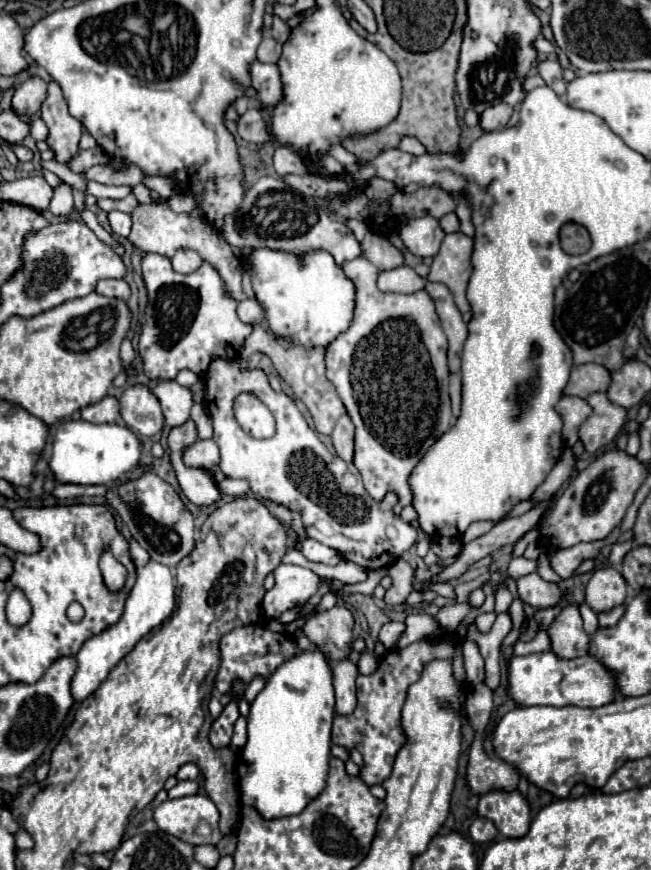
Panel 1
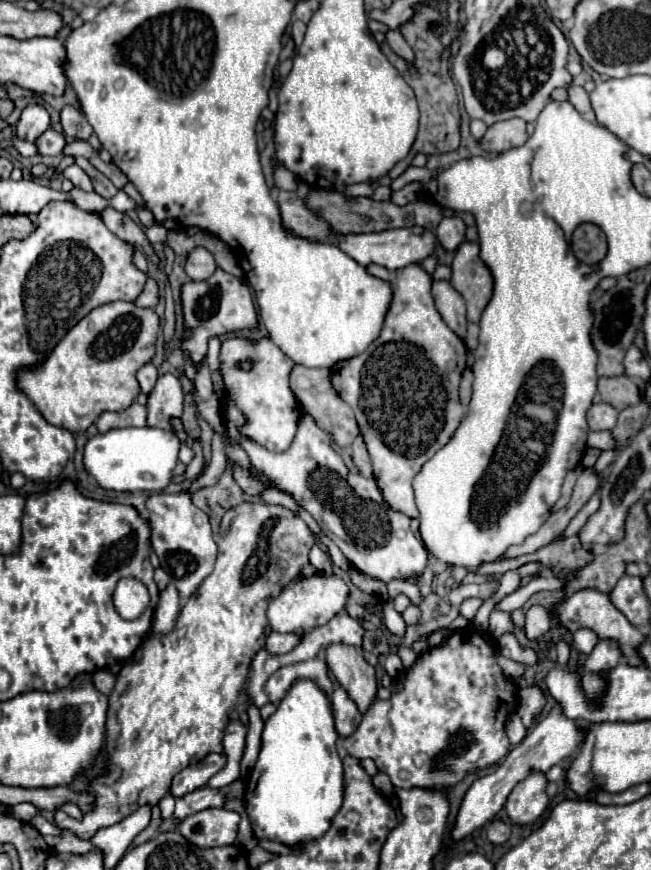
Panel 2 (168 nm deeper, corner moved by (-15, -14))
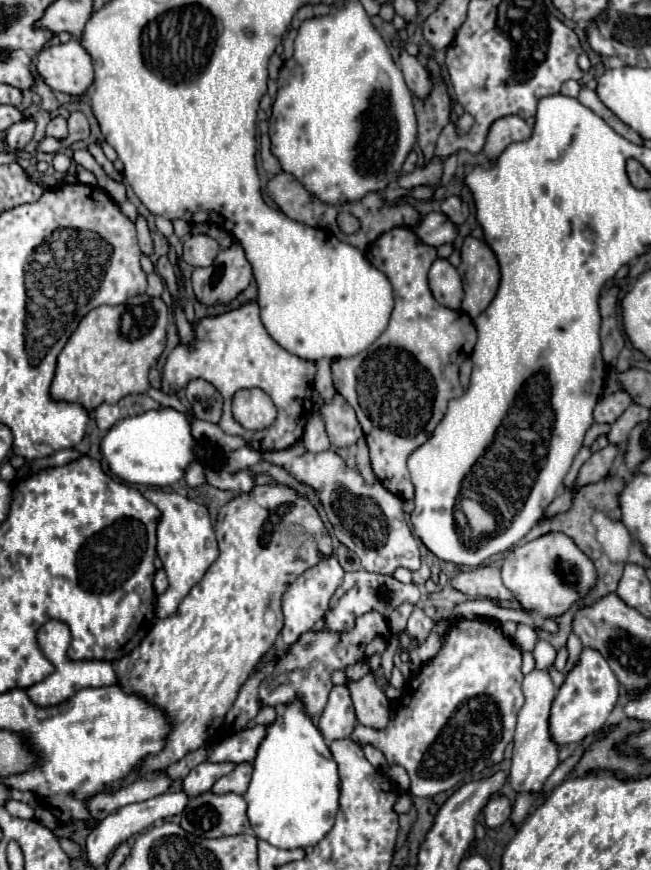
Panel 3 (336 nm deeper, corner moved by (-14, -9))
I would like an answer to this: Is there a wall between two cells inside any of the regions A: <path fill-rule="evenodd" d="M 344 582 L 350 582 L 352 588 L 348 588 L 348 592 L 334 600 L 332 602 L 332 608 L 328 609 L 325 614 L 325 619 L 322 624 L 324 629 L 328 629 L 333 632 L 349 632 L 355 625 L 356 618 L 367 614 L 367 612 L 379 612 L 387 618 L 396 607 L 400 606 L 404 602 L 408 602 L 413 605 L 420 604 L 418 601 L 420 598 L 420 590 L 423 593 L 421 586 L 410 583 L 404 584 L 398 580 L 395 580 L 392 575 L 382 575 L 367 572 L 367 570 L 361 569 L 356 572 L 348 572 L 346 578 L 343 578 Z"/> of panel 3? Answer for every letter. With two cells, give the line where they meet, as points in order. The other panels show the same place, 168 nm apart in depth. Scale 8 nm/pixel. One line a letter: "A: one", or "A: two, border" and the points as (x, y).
A: one

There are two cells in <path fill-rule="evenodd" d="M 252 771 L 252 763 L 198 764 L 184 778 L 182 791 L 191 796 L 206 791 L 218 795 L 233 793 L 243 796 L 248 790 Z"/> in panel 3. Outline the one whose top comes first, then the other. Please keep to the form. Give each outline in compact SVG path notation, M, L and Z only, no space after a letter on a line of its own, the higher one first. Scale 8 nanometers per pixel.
M202 763L190 770L183 780L182 791L191 796L198 796L209 791L214 782L234 770L234 763Z
M243 763L242 765L235 765L234 770L226 776L222 776L214 782L214 785L210 787L210 793L213 794L239 794L243 796L248 790L248 784L250 784L250 776L253 771L252 763Z

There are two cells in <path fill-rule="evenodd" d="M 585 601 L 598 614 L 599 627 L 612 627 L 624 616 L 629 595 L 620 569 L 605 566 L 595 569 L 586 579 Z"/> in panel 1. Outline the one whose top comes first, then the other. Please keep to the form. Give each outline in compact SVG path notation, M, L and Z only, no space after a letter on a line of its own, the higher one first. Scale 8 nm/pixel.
M608 565L595 569L586 581L585 601L596 614L610 611L629 599L627 583L618 567Z
M627 603L617 605L605 613L598 614L599 627L612 627L624 616Z

